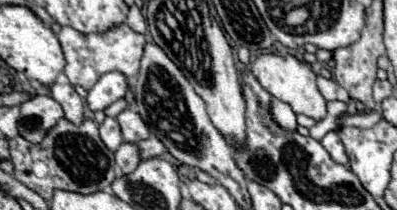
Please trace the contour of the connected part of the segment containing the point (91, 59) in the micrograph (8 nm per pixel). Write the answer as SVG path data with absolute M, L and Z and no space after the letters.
M127 24L121 26L113 26L107 32L93 32L93 34L81 34L71 26L63 26L59 32L59 44L63 48L67 66L65 66L65 74L69 78L69 82L73 86L83 86L85 90L89 90L99 76L107 74L107 72L121 72L127 80L131 80L133 76L137 76L139 72L139 60L143 56L143 46L147 42L147 38L143 34L133 32Z

